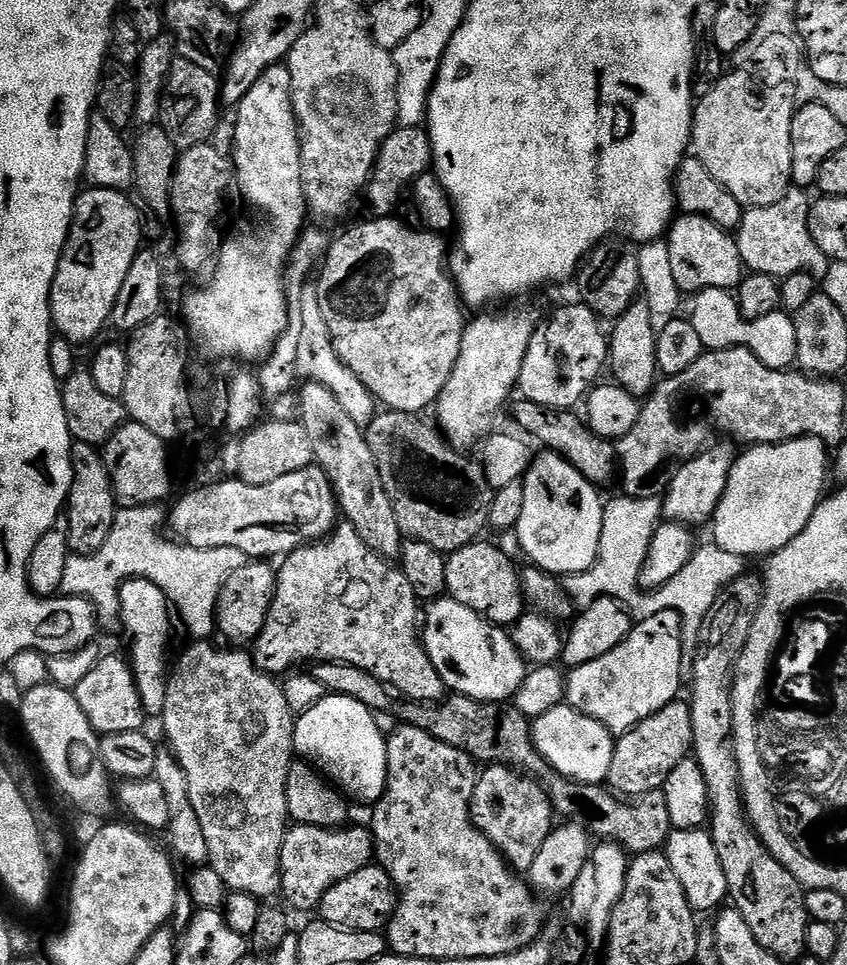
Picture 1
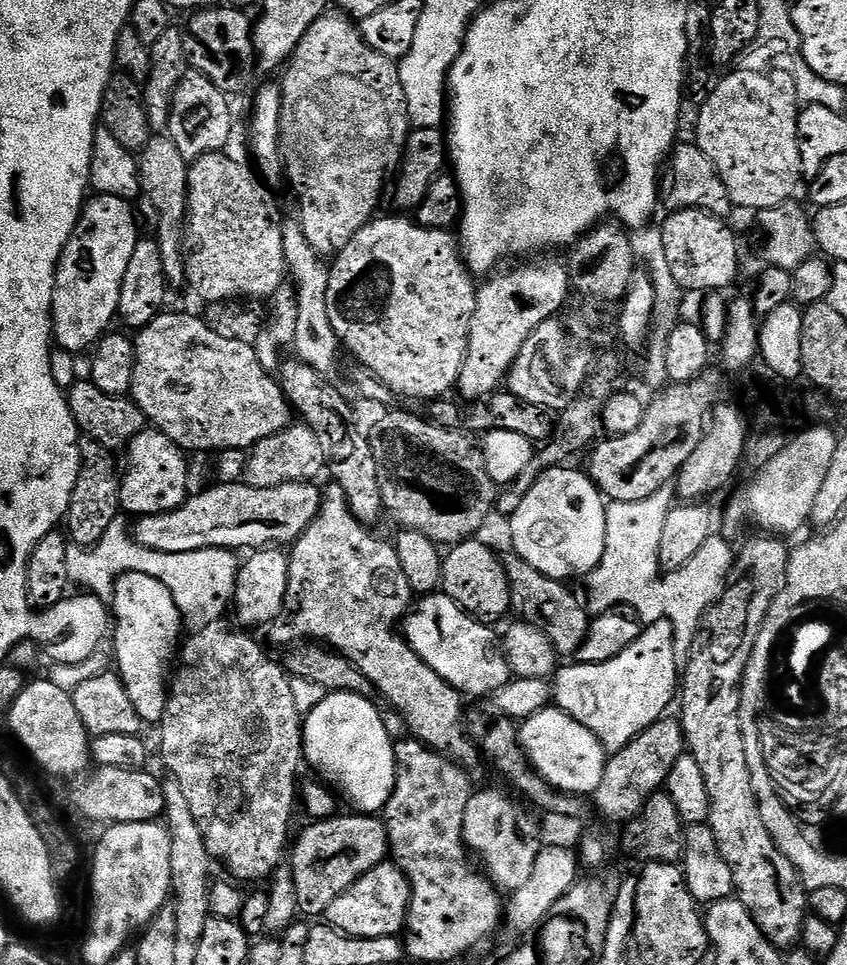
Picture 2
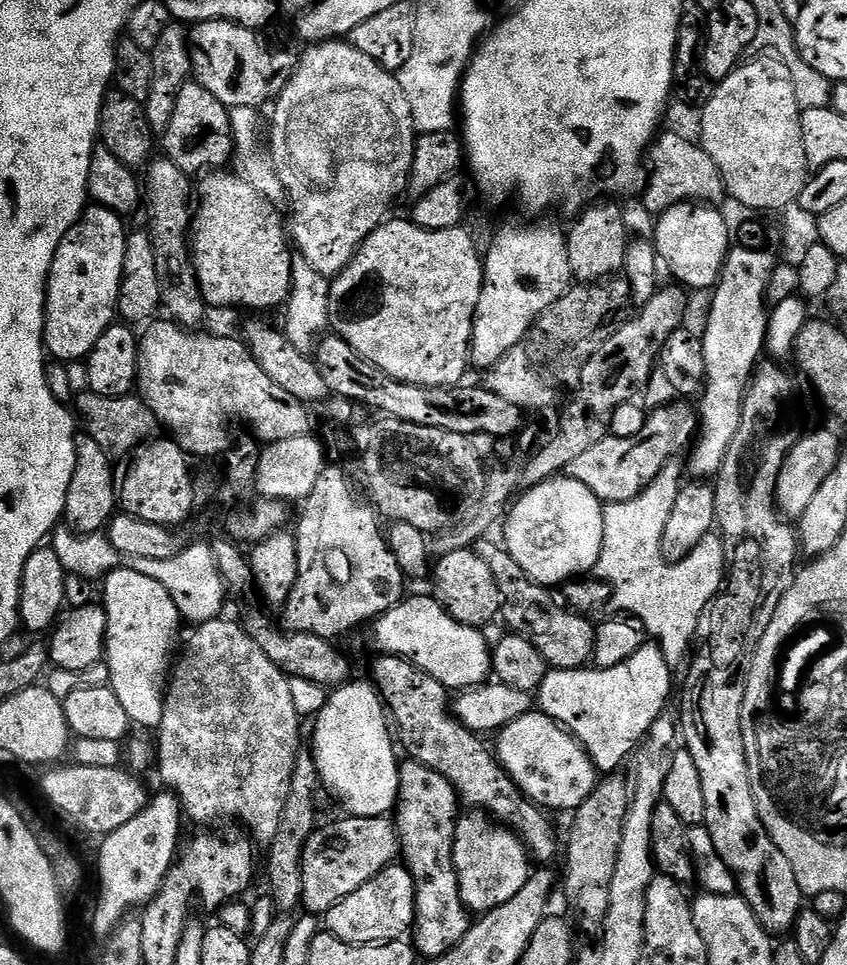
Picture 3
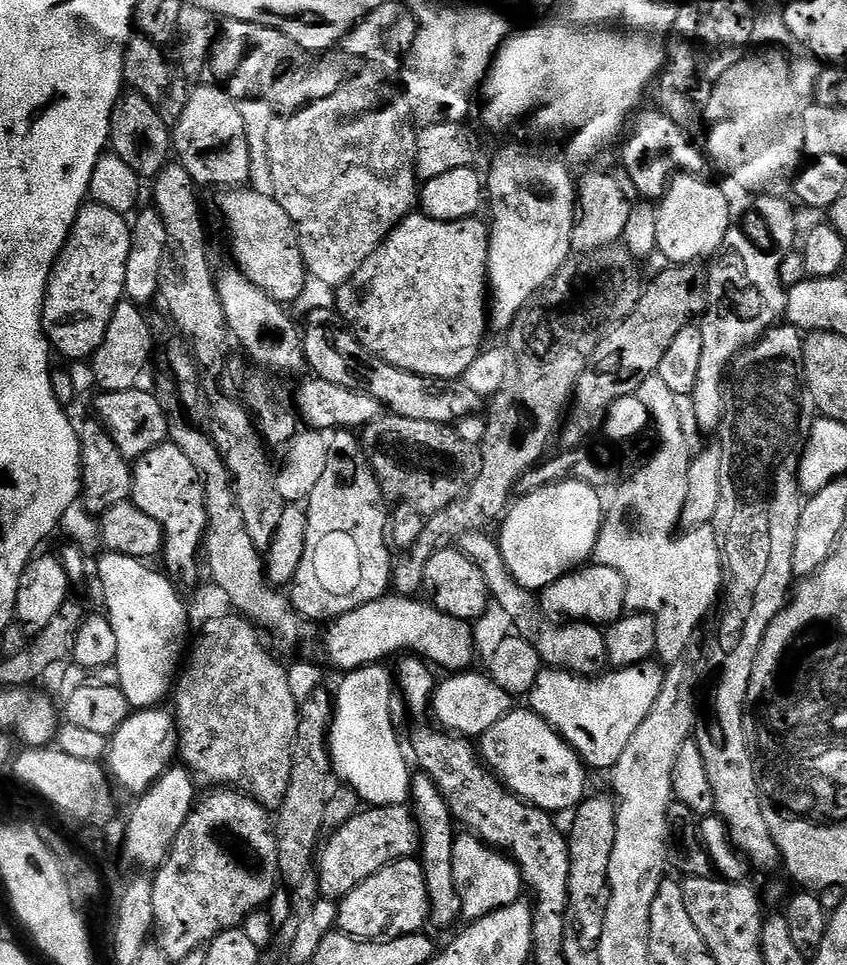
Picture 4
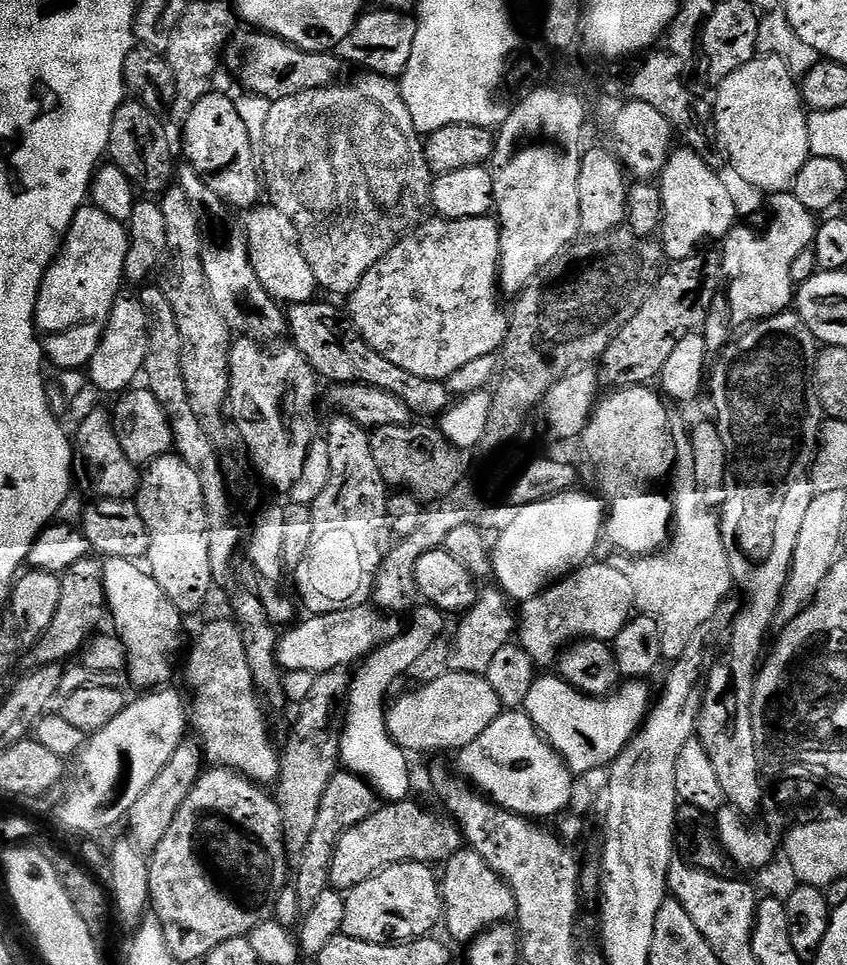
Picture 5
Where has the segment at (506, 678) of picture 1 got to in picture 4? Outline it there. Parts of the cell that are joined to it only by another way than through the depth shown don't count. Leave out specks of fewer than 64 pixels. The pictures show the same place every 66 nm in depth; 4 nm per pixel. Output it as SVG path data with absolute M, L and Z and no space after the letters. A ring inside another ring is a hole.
M389 594L383 596L381 600L370 602L366 606L358 606L358 610L347 612L336 617L327 625L324 632L324 656L336 668L341 668L341 673L353 672L356 668L365 668L368 664L378 664L387 661L387 656L392 656L395 652L415 654L419 659L435 666L437 669L445 668L445 673L459 674L471 669L475 657L475 648L471 642L471 629L462 620L455 620L445 612L439 612L433 608L431 603L423 599L410 596L398 596Z

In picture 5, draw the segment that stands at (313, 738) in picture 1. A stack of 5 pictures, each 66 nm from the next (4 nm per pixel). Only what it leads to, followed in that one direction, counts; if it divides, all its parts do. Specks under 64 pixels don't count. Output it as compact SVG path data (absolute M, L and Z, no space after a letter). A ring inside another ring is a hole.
M423 606L411 613L408 629L397 631L391 640L384 641L351 673L346 711L340 729L339 763L355 776L360 776L384 802L409 799L412 788L412 772L408 769L409 757L404 749L392 741L386 721L384 695L399 676L404 676L416 664L416 656L424 656L436 644L444 632L445 613L439 608ZM361 667L361 668L360 668ZM360 668L360 669L359 669ZM348 712L348 713L347 713ZM408 759L408 760L407 760Z

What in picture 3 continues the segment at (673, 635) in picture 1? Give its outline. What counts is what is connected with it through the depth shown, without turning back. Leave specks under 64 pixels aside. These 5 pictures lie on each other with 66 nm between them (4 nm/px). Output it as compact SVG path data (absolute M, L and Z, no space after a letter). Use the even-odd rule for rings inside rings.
M645 642L639 650L630 654L630 658L626 658L626 662L618 666L549 670L538 689L538 708L545 716L555 720L561 728L568 729L576 737L576 741L591 758L597 773L612 774L625 767L626 761L640 747L656 719L665 713L667 708L664 707L672 696L672 676L674 669L666 662L660 645Z

